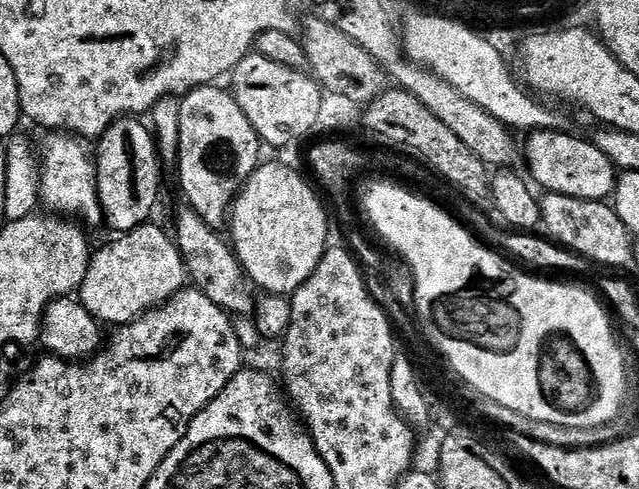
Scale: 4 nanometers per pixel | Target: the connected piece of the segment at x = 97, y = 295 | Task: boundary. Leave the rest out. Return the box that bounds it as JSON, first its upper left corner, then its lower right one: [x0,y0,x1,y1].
[79,221,187,325]

